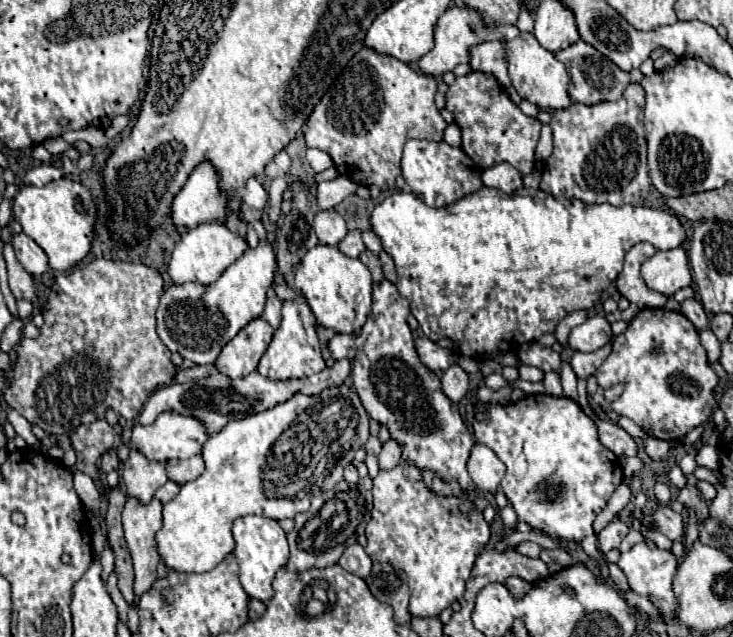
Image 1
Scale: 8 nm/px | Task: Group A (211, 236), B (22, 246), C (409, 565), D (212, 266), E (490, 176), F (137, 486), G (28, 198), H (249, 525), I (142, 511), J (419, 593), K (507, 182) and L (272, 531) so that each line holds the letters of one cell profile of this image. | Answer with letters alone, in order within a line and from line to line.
A D
B
C J
E K
F
G
H L
I

